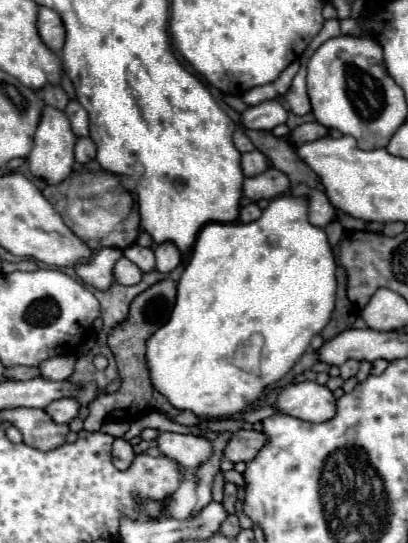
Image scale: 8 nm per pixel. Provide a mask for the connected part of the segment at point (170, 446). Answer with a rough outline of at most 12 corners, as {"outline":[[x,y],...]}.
{"outline":[[160,432],[164,456],[198,468],[212,454],[210,442],[192,434]]}

